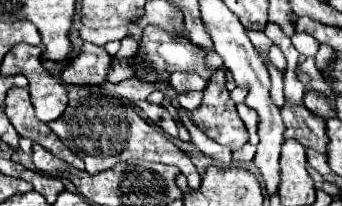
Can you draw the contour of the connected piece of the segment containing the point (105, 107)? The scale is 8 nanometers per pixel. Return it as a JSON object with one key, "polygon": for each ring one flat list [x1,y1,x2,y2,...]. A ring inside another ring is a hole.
{"polygon":[[97,96,97,108,65,108,59,120,49,122,49,128,61,138,61,142,73,150,83,162,89,174,103,172,121,160,149,160,177,166,193,190,199,188,201,176,193,166,191,158,179,150,157,126,147,124,133,106,113,104,109,98]]}

